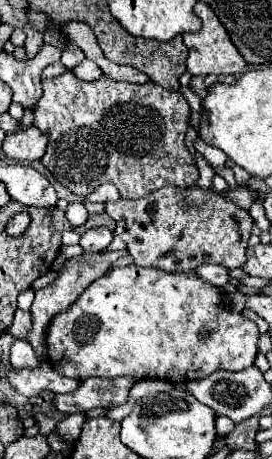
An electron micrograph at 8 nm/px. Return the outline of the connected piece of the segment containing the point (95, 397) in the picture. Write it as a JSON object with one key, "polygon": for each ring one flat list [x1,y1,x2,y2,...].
{"polygon":[[87,378,79,382,79,390,75,394,55,394,51,400,51,408,61,414,75,414,75,412,87,412,91,408,113,408,121,406,129,398,129,388,133,386,133,378]]}

